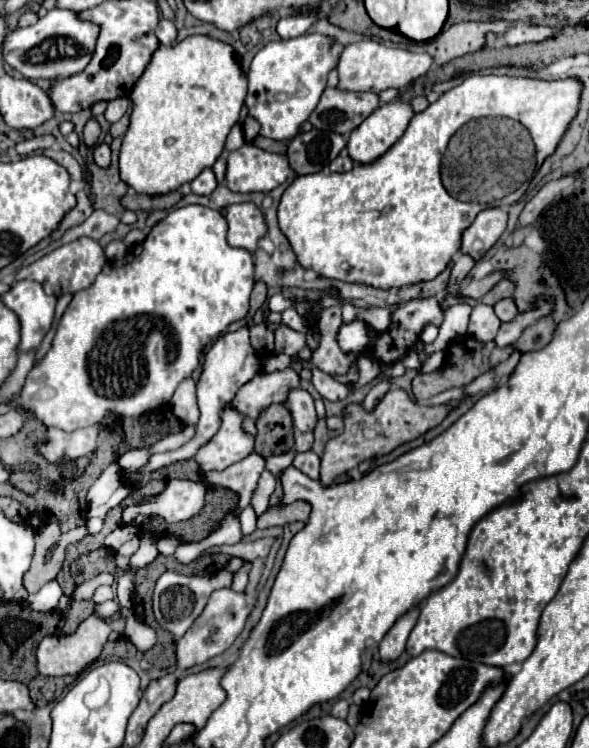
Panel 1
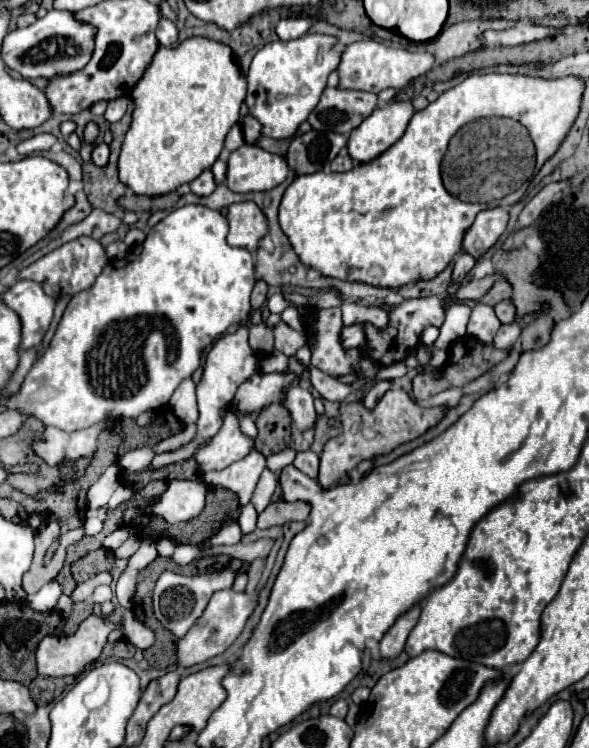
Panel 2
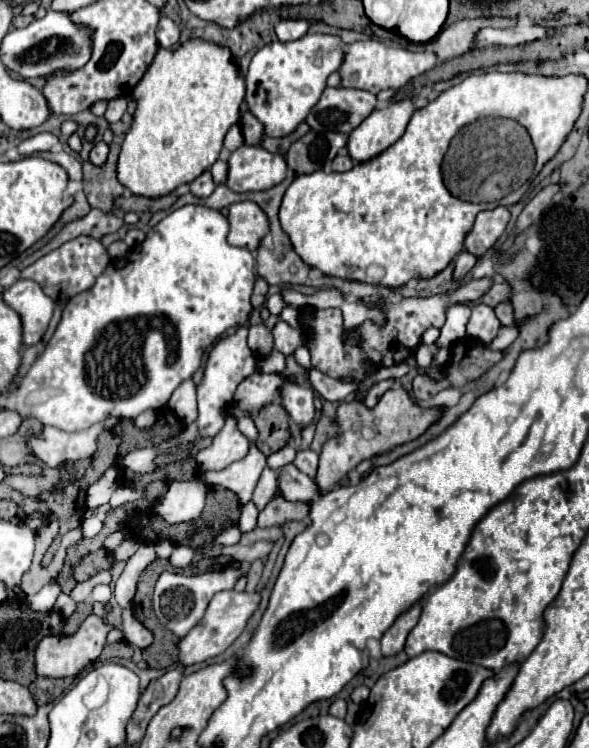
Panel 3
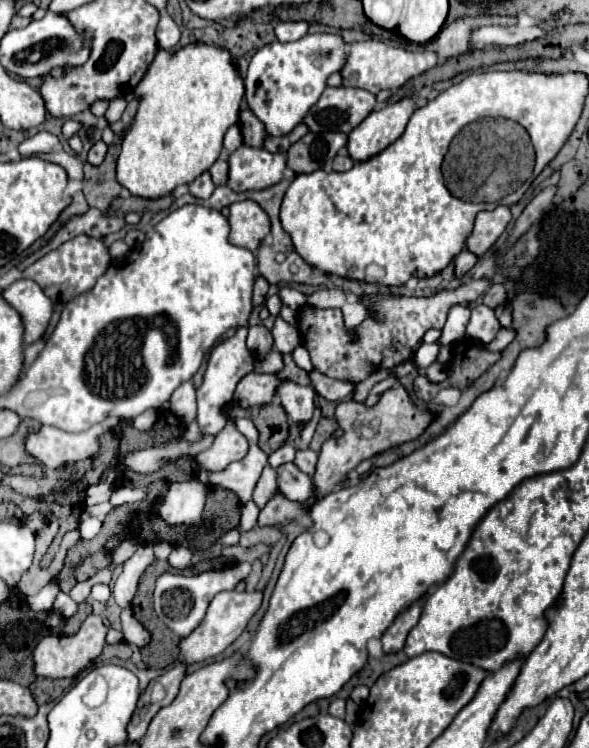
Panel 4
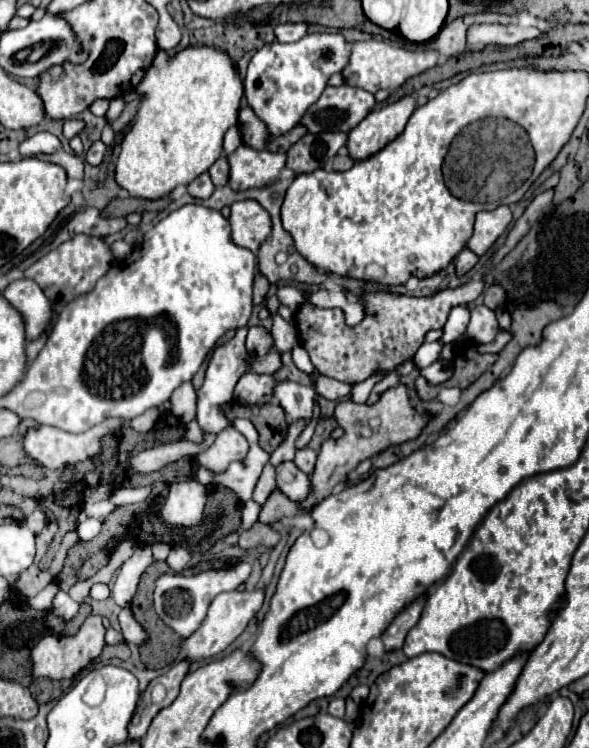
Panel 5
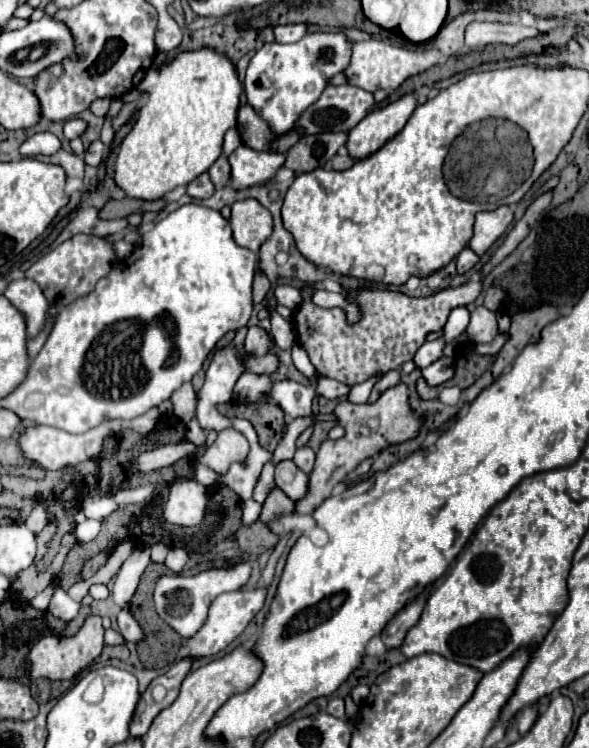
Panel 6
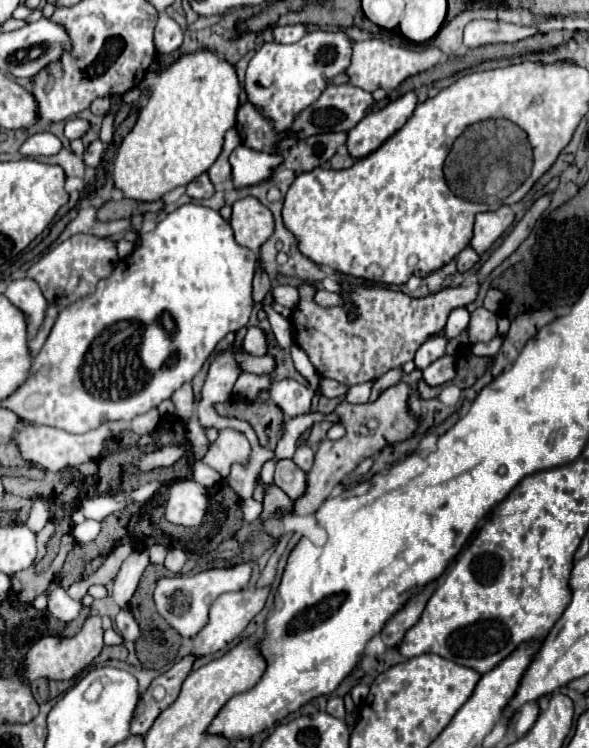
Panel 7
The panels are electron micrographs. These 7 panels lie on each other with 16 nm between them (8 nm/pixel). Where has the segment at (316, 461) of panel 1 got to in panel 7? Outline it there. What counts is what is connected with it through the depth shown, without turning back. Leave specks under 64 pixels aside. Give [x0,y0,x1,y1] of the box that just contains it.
[292,446,314,472]

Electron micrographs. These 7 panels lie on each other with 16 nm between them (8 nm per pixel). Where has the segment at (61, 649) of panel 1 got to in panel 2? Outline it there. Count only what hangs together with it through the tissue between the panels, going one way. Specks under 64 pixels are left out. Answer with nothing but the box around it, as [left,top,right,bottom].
[36,614,122,676]

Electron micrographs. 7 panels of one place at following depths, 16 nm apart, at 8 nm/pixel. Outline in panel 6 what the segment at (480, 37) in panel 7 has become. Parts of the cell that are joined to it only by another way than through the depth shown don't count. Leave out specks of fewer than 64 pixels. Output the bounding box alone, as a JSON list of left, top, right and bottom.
[466,22,540,48]

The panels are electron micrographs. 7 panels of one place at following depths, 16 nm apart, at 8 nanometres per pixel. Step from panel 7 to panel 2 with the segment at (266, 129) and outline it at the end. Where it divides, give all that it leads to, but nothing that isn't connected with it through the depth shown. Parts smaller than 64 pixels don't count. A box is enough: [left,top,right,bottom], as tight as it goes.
[242,114,260,144]

